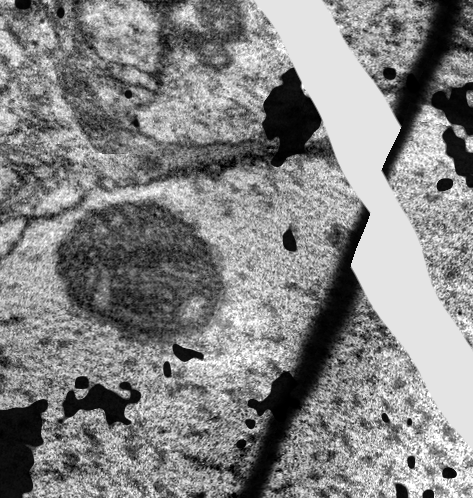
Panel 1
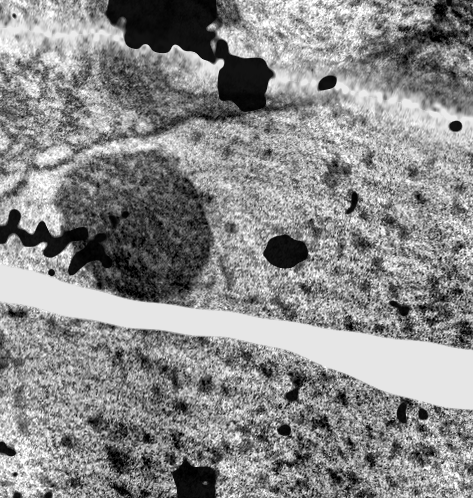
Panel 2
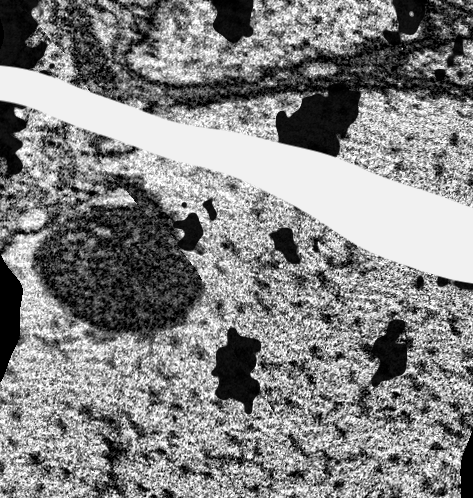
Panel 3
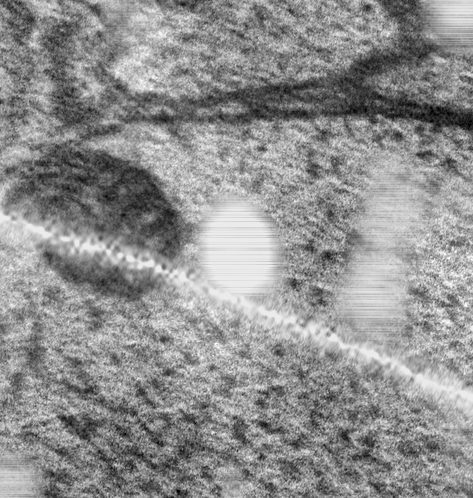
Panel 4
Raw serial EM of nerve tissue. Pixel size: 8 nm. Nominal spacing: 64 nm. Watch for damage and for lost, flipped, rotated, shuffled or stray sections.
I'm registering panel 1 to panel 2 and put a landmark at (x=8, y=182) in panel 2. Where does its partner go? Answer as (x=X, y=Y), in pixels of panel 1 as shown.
(x=2, y=229)

